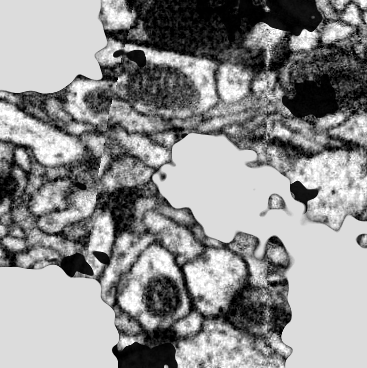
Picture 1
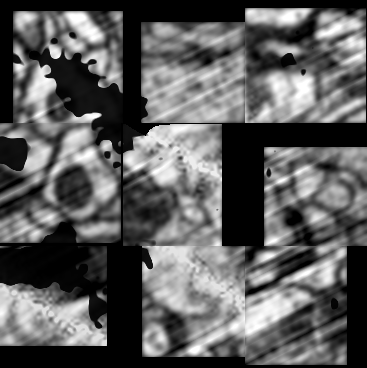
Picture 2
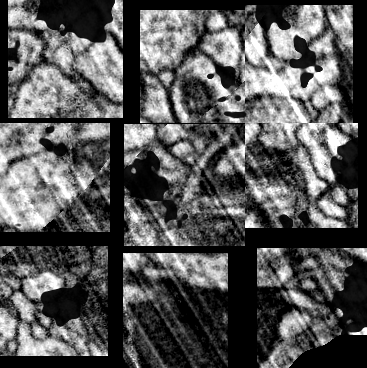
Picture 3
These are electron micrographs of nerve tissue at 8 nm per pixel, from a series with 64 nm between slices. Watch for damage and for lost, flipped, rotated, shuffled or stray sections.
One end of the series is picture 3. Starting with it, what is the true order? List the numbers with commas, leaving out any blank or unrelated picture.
3, 1, 2

